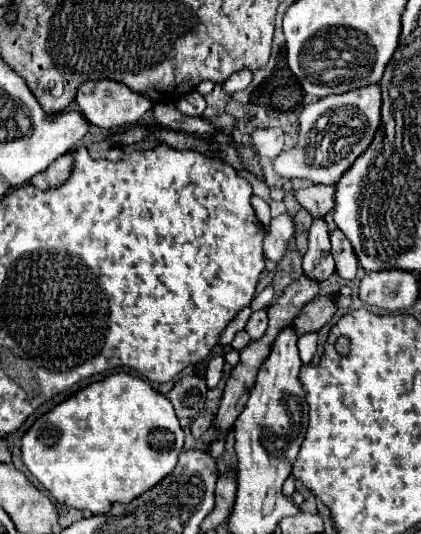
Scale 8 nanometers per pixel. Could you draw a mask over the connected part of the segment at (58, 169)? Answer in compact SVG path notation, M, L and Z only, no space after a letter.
M64 154L56 162L52 162L52 166L44 174L36 174L36 178L32 178L30 184L34 184L36 188L58 186L58 184L62 184L68 178L70 170L72 170L72 156Z

